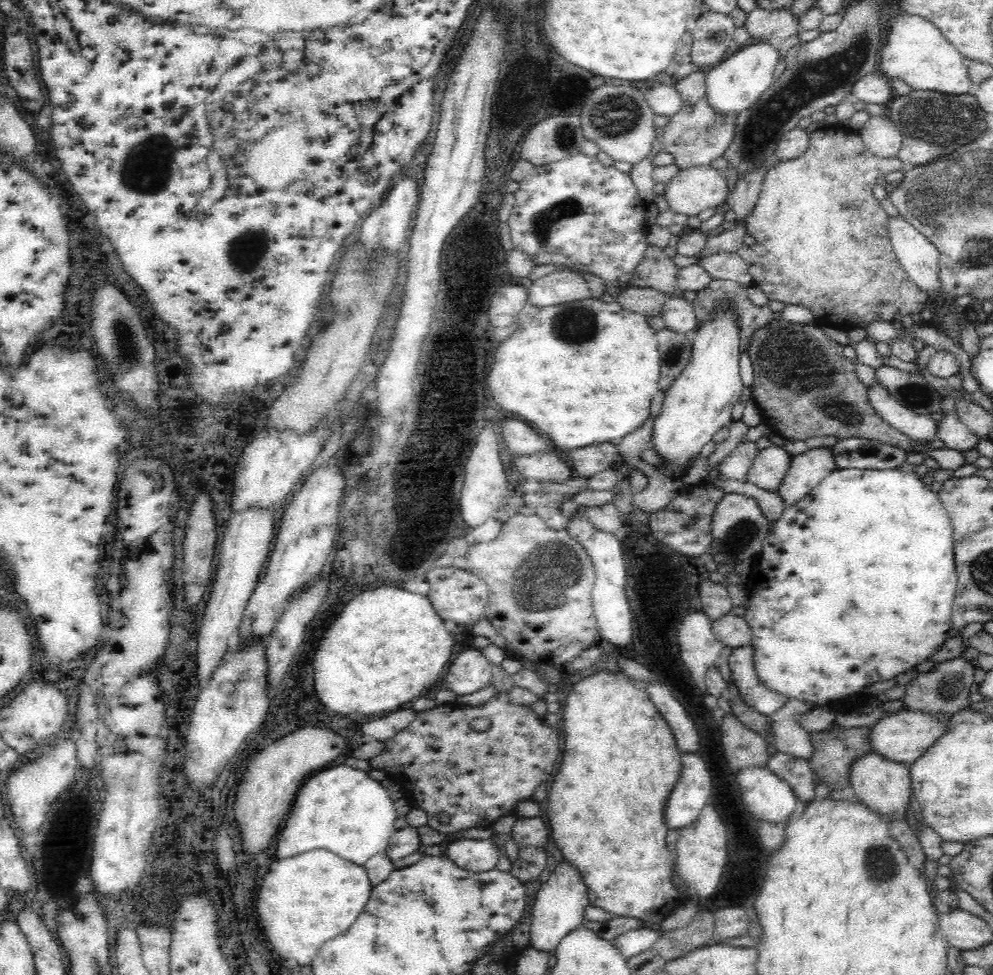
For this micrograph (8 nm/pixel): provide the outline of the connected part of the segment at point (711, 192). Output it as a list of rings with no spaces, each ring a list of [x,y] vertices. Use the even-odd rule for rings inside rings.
[[[710,166],[680,169],[665,184],[664,196],[669,210],[686,216],[698,216],[707,208],[722,205],[727,199],[725,177]]]

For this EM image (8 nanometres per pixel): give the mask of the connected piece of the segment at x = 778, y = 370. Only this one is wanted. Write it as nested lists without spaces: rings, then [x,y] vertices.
[[[773,319],[753,332],[749,349],[754,369],[754,382],[749,387],[751,398],[760,408],[762,423],[766,423],[782,439],[858,437],[898,447],[911,455],[912,459],[928,456],[928,451],[922,452],[919,448],[928,448],[930,442],[916,442],[876,415],[868,402],[868,388],[858,379],[855,360],[845,358],[842,345],[828,338],[820,325]]]

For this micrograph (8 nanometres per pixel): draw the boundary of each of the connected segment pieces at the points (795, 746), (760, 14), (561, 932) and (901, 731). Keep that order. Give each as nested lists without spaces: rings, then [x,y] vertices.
[[[789,698],[780,710],[769,715],[769,720],[773,723],[772,732],[776,750],[810,761],[814,754],[812,737],[805,728],[799,725],[797,718],[806,714],[806,711],[812,707],[810,703]]]
[[[756,8],[747,14],[743,26],[750,34],[750,41],[765,40],[777,43],[798,34],[800,20],[791,9],[768,11]]]
[[[566,861],[558,865],[553,863],[552,870],[548,880],[540,884],[530,914],[530,945],[542,952],[555,950],[564,936],[582,924],[585,908],[590,906],[588,891],[581,879],[581,874],[574,865],[570,865]]]
[[[902,710],[893,712],[870,727],[870,750],[886,759],[910,766],[944,734],[951,714]]]

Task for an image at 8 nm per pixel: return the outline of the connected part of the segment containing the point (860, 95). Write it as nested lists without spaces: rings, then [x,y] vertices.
[[[875,70],[855,82],[850,96],[854,101],[862,100],[862,102],[884,106],[895,96],[892,93],[891,82],[888,77]]]

